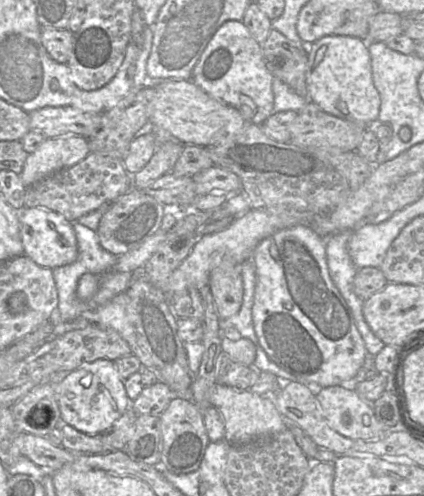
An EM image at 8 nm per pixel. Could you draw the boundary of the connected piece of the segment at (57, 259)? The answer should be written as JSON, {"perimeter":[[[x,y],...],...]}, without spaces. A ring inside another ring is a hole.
{"perimeter":[[[41,207],[16,211],[19,213],[20,238],[24,255],[39,266],[51,269],[71,264],[76,260],[78,245],[71,221],[55,211]]]}

